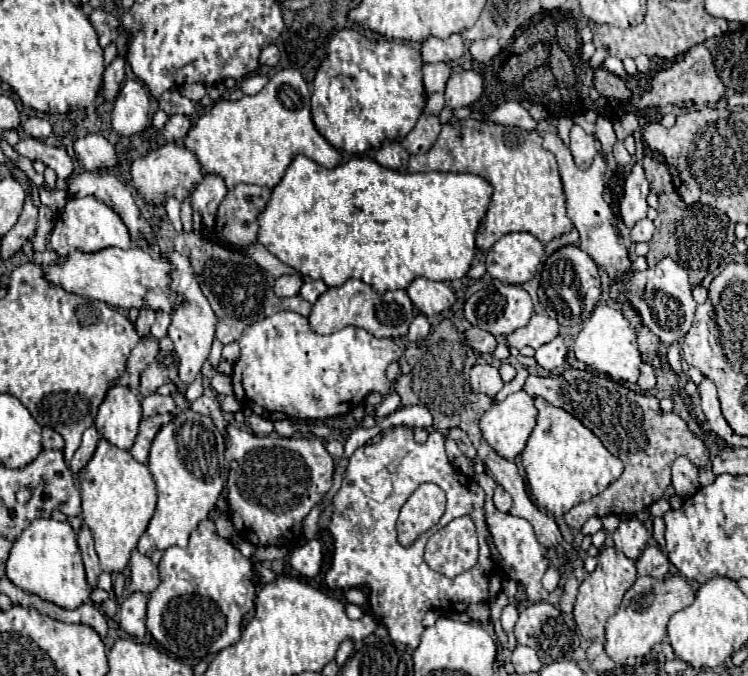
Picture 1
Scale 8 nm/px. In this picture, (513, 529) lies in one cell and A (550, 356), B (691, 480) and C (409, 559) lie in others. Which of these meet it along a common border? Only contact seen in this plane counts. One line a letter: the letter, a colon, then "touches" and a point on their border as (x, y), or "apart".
A: apart
B: apart
C: touches (483, 502)

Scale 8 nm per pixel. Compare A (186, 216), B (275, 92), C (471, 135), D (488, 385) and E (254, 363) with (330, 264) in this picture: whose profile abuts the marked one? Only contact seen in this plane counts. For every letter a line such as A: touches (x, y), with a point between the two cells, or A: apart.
A: apart
B: touches (309, 159)
C: touches (471, 173)
D: apart
E: apart

